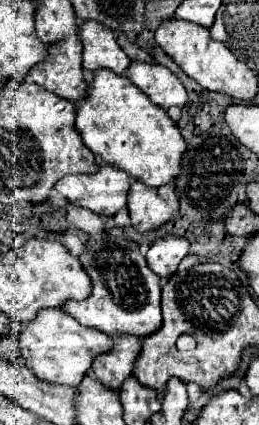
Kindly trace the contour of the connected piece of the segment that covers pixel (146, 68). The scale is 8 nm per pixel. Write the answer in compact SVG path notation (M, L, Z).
M131 62L127 78L163 110L169 110L171 106L183 108L189 104L183 84L161 64Z

